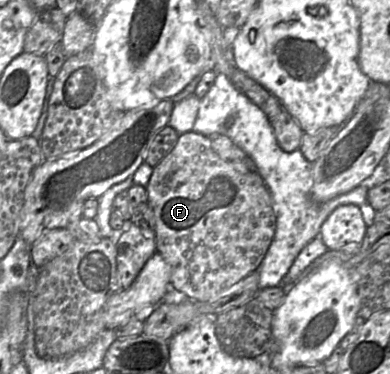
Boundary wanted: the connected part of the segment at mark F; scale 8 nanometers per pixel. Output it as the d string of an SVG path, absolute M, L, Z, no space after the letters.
M194 131L186 132L179 135L173 149L153 168L146 190L148 205L153 209L155 215L156 230L154 237L156 252L162 255L171 268L170 283L172 288L184 293L193 301L209 301L222 296L239 281L258 270L274 238L276 214L266 183L259 172L252 166L251 162L224 160L213 150L211 137Z

